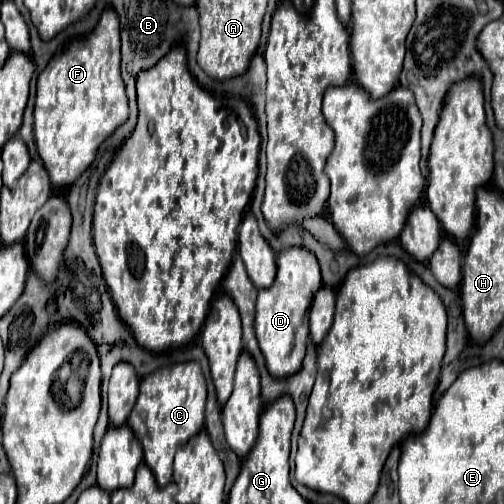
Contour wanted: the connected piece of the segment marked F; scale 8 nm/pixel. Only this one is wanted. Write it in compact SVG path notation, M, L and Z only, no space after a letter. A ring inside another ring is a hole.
M107 6L95 28L57 54L37 80L33 136L37 154L55 186L71 186L93 162L99 144L129 116L121 78L119 18Z

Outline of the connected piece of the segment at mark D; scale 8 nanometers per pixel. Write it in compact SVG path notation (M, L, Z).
M291 246L285 248L277 258L277 276L269 288L261 288L257 296L257 340L261 352L265 354L267 366L271 374L283 378L285 374L293 374L297 366L301 366L301 354L305 354L305 346L309 344L309 328L307 328L307 310L313 294L323 286L321 266L307 246Z

